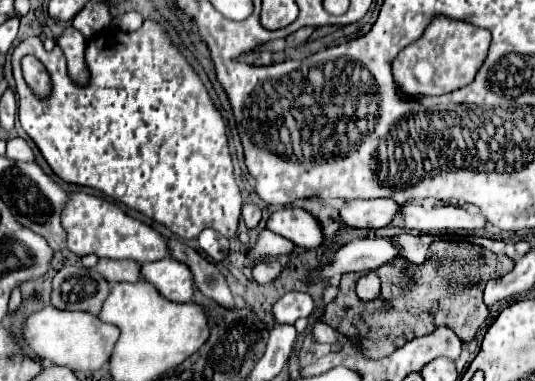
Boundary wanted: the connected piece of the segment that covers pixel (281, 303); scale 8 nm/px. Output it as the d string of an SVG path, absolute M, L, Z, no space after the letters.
M290 291L284 297L280 297L274 305L274 319L278 323L290 323L294 325L300 317L310 317L316 309L316 303L312 295L302 291Z

